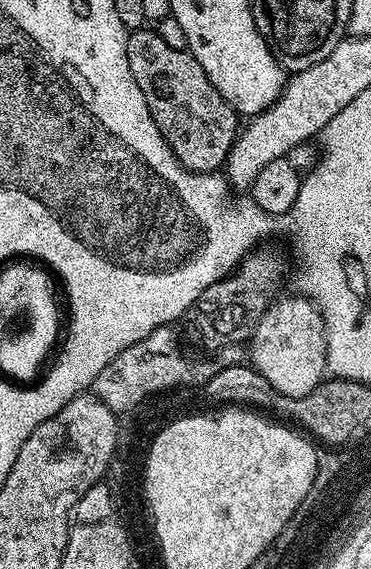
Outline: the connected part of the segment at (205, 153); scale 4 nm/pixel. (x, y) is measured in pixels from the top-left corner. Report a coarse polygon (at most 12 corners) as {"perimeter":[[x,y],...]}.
{"perimeter":[[129,31],[128,65],[181,166],[216,172],[238,113],[191,52]]}

